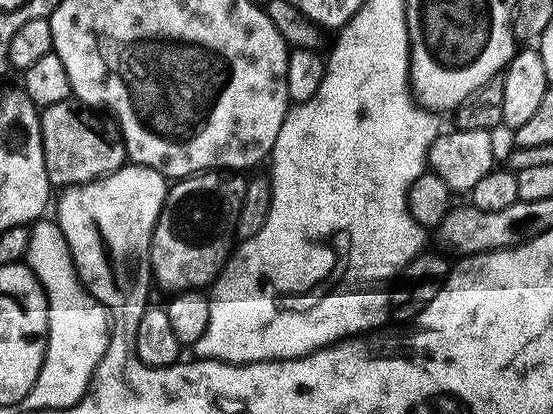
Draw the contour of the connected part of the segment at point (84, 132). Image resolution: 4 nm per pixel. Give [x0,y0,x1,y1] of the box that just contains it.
[40,101,126,189]

